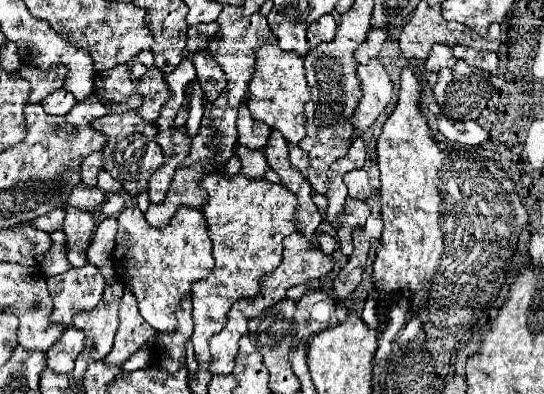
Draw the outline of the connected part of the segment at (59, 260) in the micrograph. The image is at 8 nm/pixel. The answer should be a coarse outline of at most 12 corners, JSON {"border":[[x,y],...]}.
{"border":[[54,231],[52,249],[40,262],[44,275],[72,267],[64,257],[64,233]]}

